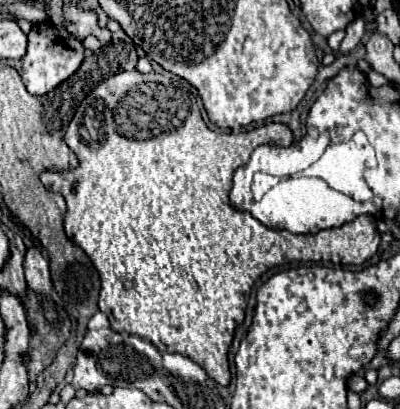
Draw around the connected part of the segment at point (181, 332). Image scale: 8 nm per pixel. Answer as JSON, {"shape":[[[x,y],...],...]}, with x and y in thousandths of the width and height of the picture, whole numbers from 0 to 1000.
{"shape":[[[333,169],[333,174],[303,174],[303,178],[288,178],[288,183],[268,188],[228,227],[218,227],[213,242],[198,252],[198,262],[193,262],[158,340],[183,364],[183,374],[193,379],[198,403],[178,418],[163,418],[163,423],[113,418],[103,428],[103,447],[113,452],[113,462],[123,462],[133,472],[153,472],[168,491],[163,570],[188,599],[198,599],[223,623],[223,633],[233,638],[233,648],[243,653],[243,663],[253,672],[248,756],[273,775],[278,800],[293,814],[318,809],[318,814],[333,814],[333,819],[370,829],[403,863],[453,863],[453,868],[478,873],[548,941],[573,941],[573,932],[578,932],[568,868],[573,868],[573,848],[578,848],[578,834],[583,834],[583,814],[588,814],[593,795],[613,780],[618,726],[628,716],[628,702],[633,702],[638,682],[658,663],[700,648],[778,638],[828,638],[838,648],[848,648],[848,643],[858,643],[858,648],[903,648],[923,628],[938,623],[953,589],[953,575],[943,565],[943,545],[928,526],[898,526],[883,545],[863,545],[843,560],[813,560],[813,565],[798,565],[788,575],[733,575],[723,565],[673,560],[658,545],[648,545],[638,531],[628,531],[628,521],[608,521],[608,516],[583,511],[573,501],[573,467],[578,467],[583,418],[608,408],[623,394],[638,359],[648,359],[648,355],[718,359],[723,350],[733,350],[733,330],[728,330],[723,311],[708,306],[708,301],[668,301],[658,311],[643,311],[633,320],[598,325],[598,330],[528,320],[513,306],[508,286],[503,286],[503,271],[498,271],[498,257],[493,257],[483,227],[473,222],[473,203],[463,203],[458,193],[428,193],[423,178],[368,178],[368,183],[358,183],[343,169]]]}

